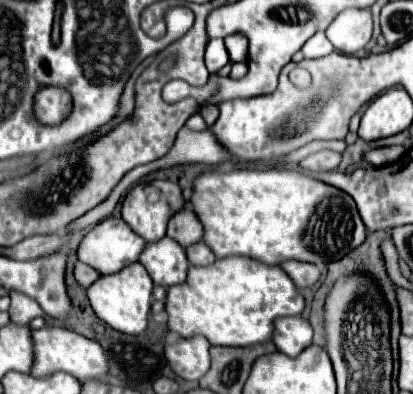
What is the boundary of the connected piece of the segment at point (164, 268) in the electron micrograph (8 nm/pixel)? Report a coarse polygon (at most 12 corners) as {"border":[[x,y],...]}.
{"border":[[169,236],[147,244],[139,262],[153,284],[183,284],[189,262]]}

